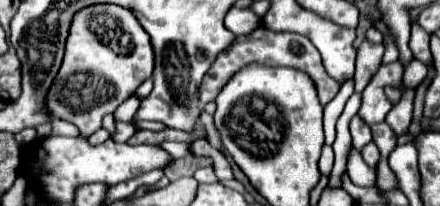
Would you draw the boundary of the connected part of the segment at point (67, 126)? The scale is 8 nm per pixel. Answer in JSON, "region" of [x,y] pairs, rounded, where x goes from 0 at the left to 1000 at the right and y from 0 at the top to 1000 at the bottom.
{"region":[[[120,578],[116,587],[116,665],[120,655],[148,655],[148,665],[175,665],[182,655],[182,641],[175,617],[166,617],[157,587],[139,587],[139,578]]]}

